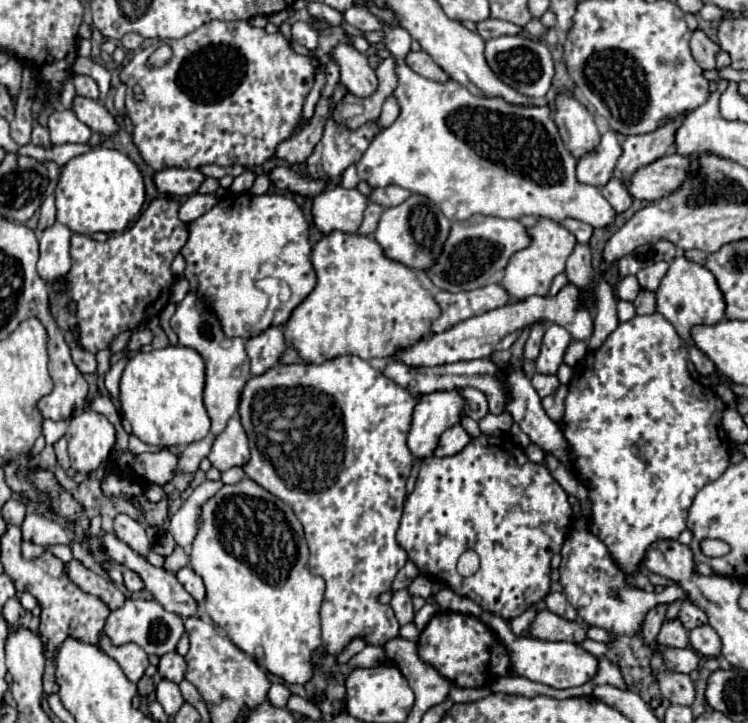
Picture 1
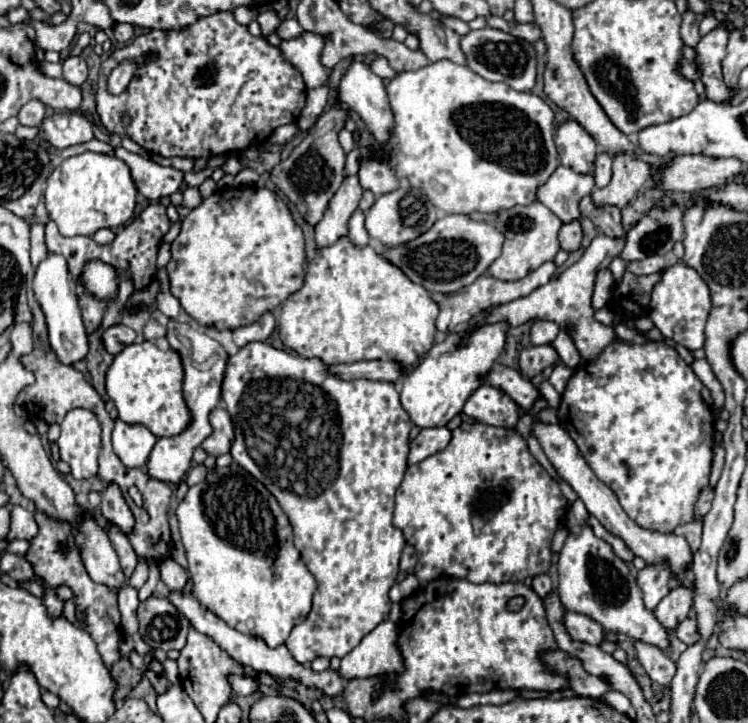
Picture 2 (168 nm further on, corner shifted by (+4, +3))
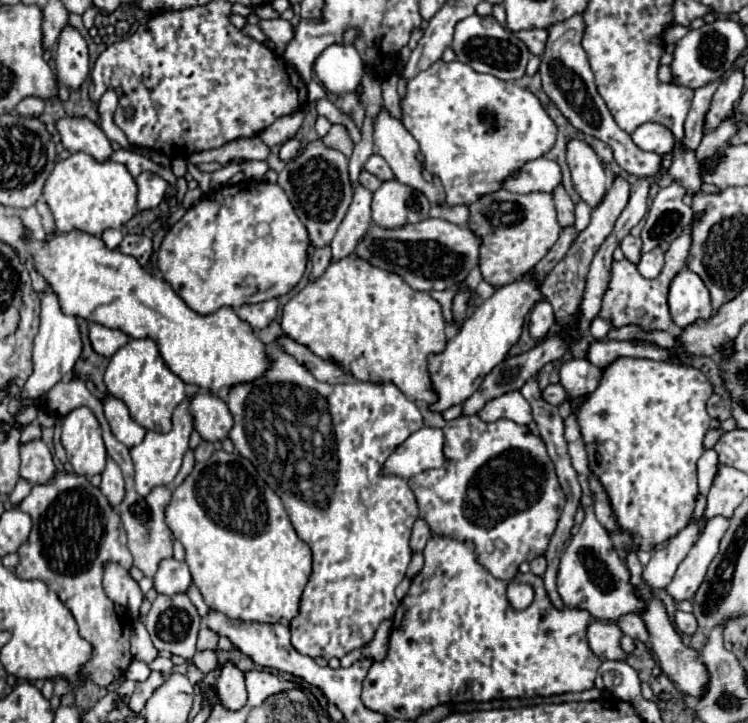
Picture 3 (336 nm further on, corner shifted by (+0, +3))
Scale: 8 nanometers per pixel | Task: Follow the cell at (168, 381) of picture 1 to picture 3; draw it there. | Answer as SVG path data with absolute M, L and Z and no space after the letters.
M150 338L128 340L128 344L110 358L110 364L104 372L104 384L110 396L122 400L128 406L132 418L138 424L154 432L170 432L172 412L186 398L186 384L166 366L158 346Z

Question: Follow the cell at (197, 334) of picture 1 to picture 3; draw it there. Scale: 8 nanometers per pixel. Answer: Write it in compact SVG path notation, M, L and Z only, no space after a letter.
M190 394L182 404L178 404L178 408L174 410L172 416L172 430L168 434L160 434L160 432L148 432L146 440L142 444L138 444L138 448L132 448L132 462L136 468L136 492L140 496L148 496L152 488L156 486L170 486L182 466L182 456L188 450L188 440L190 434L194 430L194 416L190 412L190 400L194 398L194 394Z

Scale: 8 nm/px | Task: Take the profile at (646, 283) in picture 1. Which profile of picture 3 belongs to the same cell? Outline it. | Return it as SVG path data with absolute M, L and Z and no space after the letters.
M654 248L654 252L642 254L638 262L638 272L644 278L656 278L662 272L662 266L664 266L664 252L660 248Z

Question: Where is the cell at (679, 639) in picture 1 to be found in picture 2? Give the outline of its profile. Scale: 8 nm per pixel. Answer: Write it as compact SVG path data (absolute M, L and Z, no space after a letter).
M678 586L660 600L654 614L664 628L676 628L688 616L690 608L692 608L692 590Z

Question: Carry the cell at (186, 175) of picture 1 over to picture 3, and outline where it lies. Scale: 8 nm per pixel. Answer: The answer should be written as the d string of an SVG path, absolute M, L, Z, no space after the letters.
M142 172L136 178L136 184L138 184L138 208L140 210L156 208L164 200L164 194L170 186L162 176L154 172Z

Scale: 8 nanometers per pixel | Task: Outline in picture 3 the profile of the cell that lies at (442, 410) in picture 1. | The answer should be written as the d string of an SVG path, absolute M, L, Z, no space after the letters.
M524 278L498 288L488 300L480 302L478 308L464 320L454 338L448 340L446 348L438 354L430 354L428 372L432 390L436 392L436 402L428 404L430 412L444 412L450 406L466 402L482 384L484 376L498 366L508 350L518 342L522 324L530 308L542 300L540 290L534 282L526 282Z

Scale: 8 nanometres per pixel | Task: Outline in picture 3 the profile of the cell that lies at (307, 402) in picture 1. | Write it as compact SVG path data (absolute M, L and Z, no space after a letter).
M276 350L276 352L270 352L268 354L268 360L270 360L270 366L268 370L256 378L254 382L246 382L246 384L236 384L230 388L230 394L228 394L228 408L234 416L234 428L230 430L230 440L234 444L234 448L252 462L252 466L258 470L258 474L262 476L262 480L266 480L266 484L280 496L288 516L290 516L290 522L296 530L296 534L310 546L312 550L312 576L304 588L304 594L302 594L302 604L300 604L300 612L298 616L290 622L290 632L292 632L292 646L304 654L304 656L310 656L310 658L342 658L346 656L348 652L352 652L354 648L360 648L364 644L368 644L376 632L376 626L386 620L386 618L392 618L396 608L398 608L398 598L394 596L394 588L404 580L406 576L406 568L410 564L410 546L408 546L408 540L410 540L410 532L412 532L412 526L418 518L418 504L416 504L416 498L412 494L412 490L408 488L408 482L400 476L388 476L388 474L382 474L382 468L384 468L384 462L390 458L390 454L414 432L418 432L424 424L422 424L422 414L418 410L418 406L406 398L394 384L386 382L352 382L352 384L336 384L336 386L330 386L330 384L324 384L324 382L318 382L310 370L302 364L296 362L294 356L286 354L284 350Z

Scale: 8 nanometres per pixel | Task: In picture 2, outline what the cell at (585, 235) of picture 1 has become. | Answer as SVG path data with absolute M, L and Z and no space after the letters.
M558 166L554 170L554 176L550 176L550 180L542 184L542 188L538 188L536 200L548 206L562 222L570 222L580 218L578 200L582 196L588 196L592 188L592 174L576 174L572 168Z

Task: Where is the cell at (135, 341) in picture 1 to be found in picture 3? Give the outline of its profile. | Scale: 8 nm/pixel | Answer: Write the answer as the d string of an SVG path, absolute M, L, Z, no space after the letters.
M90 324L90 342L92 342L92 348L98 354L106 356L106 358L110 358L128 340L130 338L122 330L110 330L110 328L100 326L100 324Z

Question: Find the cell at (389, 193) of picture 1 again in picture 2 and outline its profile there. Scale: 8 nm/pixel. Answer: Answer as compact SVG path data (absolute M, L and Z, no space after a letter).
M366 158L360 162L360 186L366 190L372 190L376 196L392 192L400 186L400 180L394 176L394 170L390 164L386 164L380 158Z

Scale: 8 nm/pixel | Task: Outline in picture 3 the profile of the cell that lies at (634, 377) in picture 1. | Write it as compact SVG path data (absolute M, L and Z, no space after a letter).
M618 358L614 360L610 366L604 368L602 372L602 380L598 384L598 388L590 394L584 396L582 406L576 410L576 420L586 444L586 452L588 452L588 464L592 474L602 482L610 504L612 504L612 512L618 520L618 524L628 530L634 532L634 540L642 550L652 550L654 544L660 544L672 536L676 536L682 528L688 526L692 510L696 506L696 494L698 494L698 476L696 476L696 462L698 458L704 454L704 436L710 428L710 416L706 412L706 402L712 396L712 384L708 382L708 378L692 366L676 366L676 364L666 364L666 362L654 362L654 360L646 360L646 358Z

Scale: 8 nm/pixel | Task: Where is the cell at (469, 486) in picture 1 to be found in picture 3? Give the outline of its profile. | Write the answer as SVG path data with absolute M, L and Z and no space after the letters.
M460 416L456 420L446 422L444 436L446 436L446 444L444 444L444 458L446 460L444 460L444 466L434 468L434 470L424 470L424 472L408 478L408 486L414 492L418 508L420 508L420 518L430 526L430 536L448 536L448 538L454 538L458 542L472 542L478 564L482 564L488 572L492 572L494 578L512 582L514 576L518 574L518 566L522 562L532 562L534 558L546 554L550 538L552 538L552 534L556 530L556 524L560 520L560 512L562 512L562 508L566 504L566 496L564 496L564 492L562 492L562 488L558 484L556 472L554 472L554 464L552 464L552 460L546 454L546 446L542 444L542 438L534 436L526 426L520 426L520 424L512 422L512 420L498 420L498 422L486 424L478 416Z

